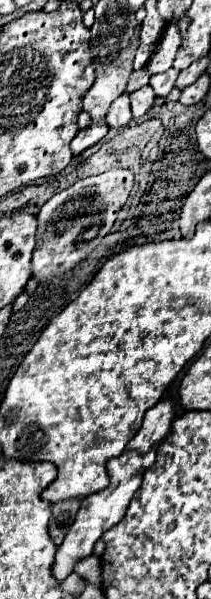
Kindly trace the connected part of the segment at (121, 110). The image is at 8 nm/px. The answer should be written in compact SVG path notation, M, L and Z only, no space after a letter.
M122 93L122 95L112 103L112 107L108 109L106 123L108 123L110 127L120 129L120 127L128 125L130 119L132 119L132 113L130 113L130 95L128 95L128 93Z

